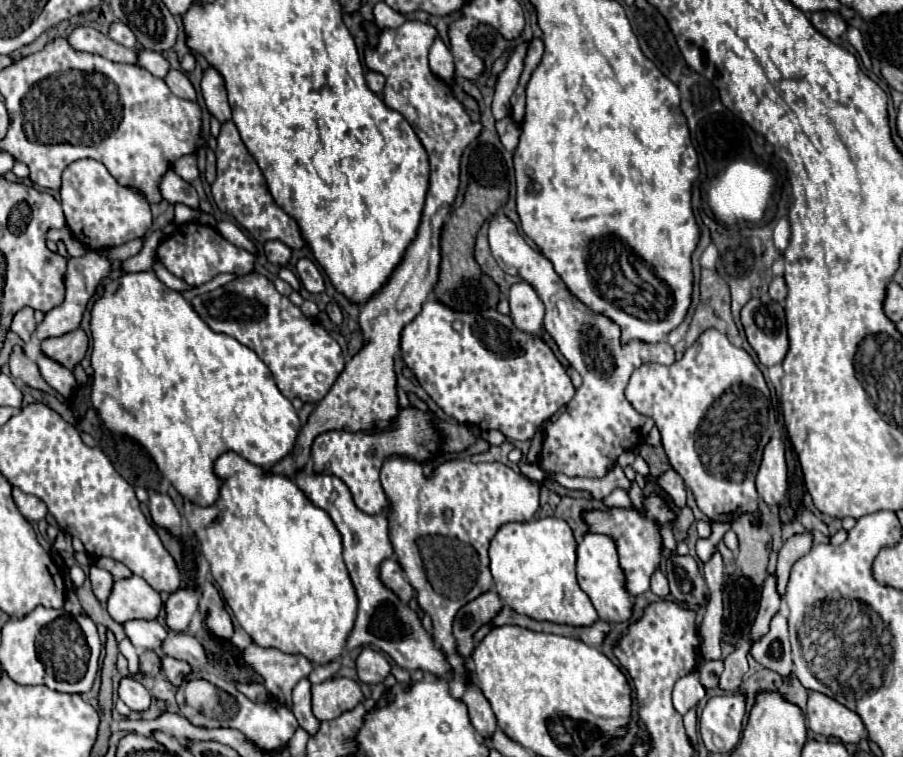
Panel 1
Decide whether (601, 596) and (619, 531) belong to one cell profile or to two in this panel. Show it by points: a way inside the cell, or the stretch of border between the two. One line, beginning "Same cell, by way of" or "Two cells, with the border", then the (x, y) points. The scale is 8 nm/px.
Two cells, with the border (585, 534), (607, 535), (614, 540), (618, 550), (619, 562), (625, 573), (626, 589), (628, 589), (630, 595), (634, 596)

